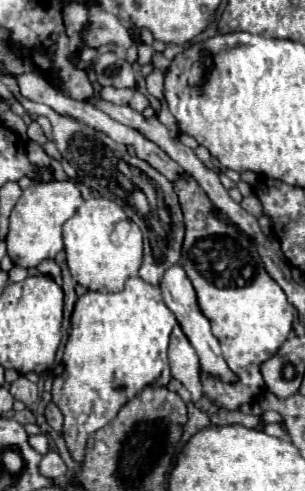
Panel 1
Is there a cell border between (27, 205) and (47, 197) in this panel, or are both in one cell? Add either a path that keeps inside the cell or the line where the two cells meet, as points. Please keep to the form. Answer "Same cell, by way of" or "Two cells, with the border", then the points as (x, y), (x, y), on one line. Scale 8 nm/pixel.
Same cell, by way of (39, 209)

